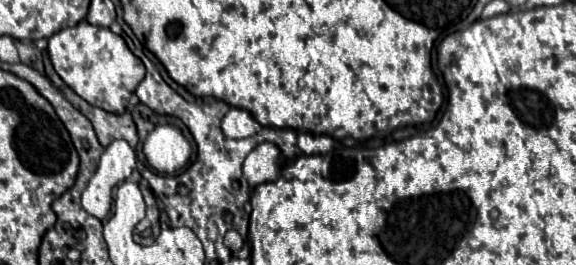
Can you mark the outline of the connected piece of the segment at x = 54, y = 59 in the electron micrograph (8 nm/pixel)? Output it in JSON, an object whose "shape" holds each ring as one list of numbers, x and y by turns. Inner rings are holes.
{"shape":[[87,21,55,33,48,39,47,51,57,75,79,97,83,97,93,107,105,109,115,115,127,111,127,103,135,93,135,87,145,77,145,65,131,53,121,35,115,35,105,27,89,25]]}

